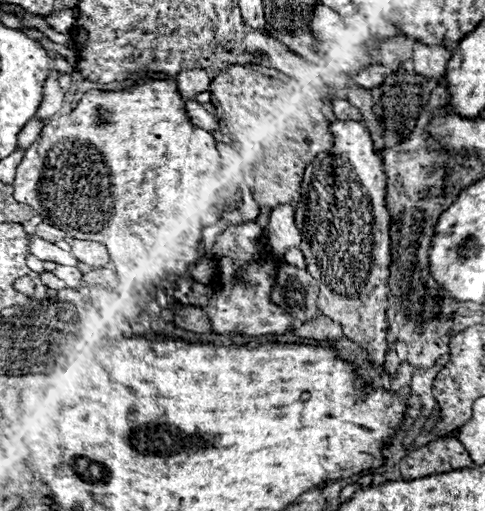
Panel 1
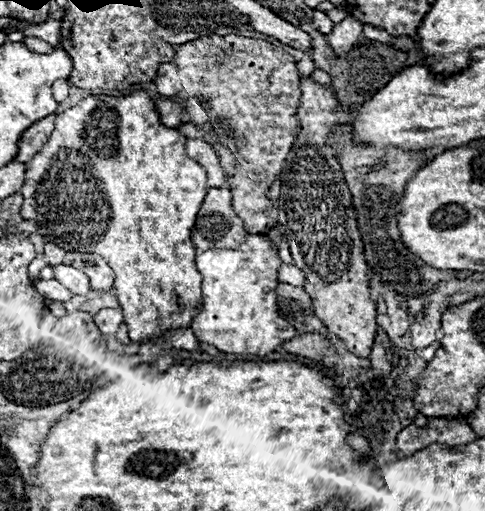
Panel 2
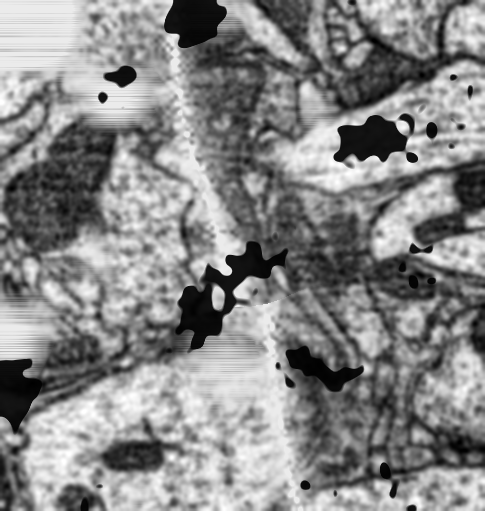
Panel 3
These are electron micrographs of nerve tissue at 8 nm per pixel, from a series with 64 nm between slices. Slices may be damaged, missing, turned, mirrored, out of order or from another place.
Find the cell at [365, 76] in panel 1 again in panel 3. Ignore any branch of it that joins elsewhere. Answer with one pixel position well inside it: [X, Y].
[359, 54]

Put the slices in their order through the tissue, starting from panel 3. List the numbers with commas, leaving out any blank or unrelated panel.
3, 2, 1

